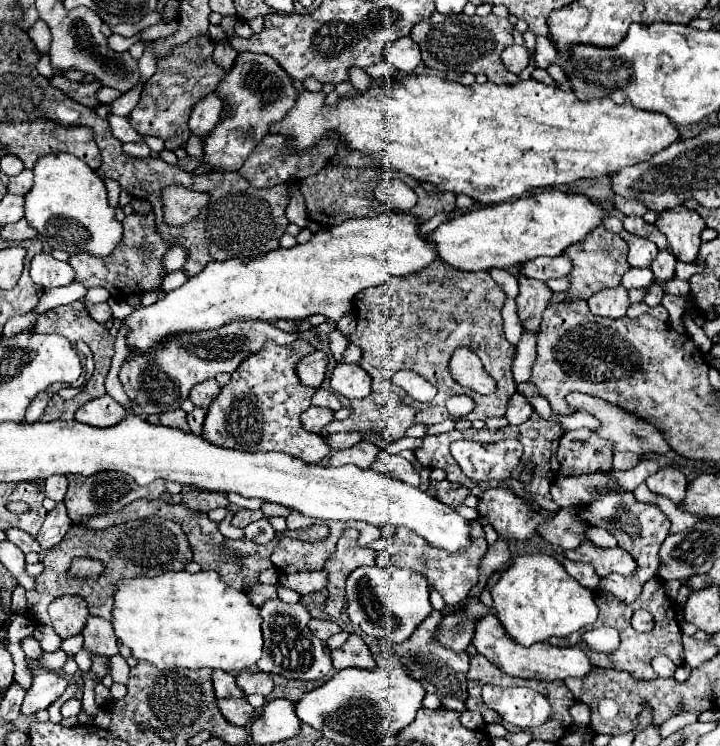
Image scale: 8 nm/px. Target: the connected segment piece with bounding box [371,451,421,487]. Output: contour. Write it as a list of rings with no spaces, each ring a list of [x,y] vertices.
[[[381,451],[377,461],[371,465],[371,469],[379,471],[379,473],[388,474],[395,479],[401,479],[405,483],[411,483],[415,487],[421,485],[421,475],[419,475],[409,461],[398,454]]]

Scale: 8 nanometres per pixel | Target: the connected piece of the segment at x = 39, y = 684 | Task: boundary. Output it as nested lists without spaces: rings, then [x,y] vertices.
[[[41,671],[35,675],[31,689],[25,695],[25,701],[21,705],[21,713],[31,717],[41,709],[47,709],[55,699],[63,695],[67,687],[67,679],[63,675],[53,671]]]

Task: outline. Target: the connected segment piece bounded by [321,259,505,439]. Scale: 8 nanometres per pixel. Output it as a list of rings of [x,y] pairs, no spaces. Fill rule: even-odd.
[[[441,259],[423,271],[405,277],[391,277],[383,285],[359,291],[353,299],[357,329],[349,341],[363,351],[359,365],[373,379],[371,393],[363,399],[351,401],[351,415],[343,421],[331,421],[321,435],[327,439],[339,431],[385,429],[395,439],[403,439],[407,437],[407,429],[417,423],[433,425],[445,421],[443,415],[439,415],[441,419],[435,419],[435,415],[417,415],[419,403],[393,383],[393,375],[401,369],[409,369],[435,385],[439,393],[445,393],[445,399],[455,395],[455,381],[451,379],[451,371],[447,371],[455,347],[495,347],[493,351],[497,351],[495,343],[501,343],[497,337],[505,337],[501,319],[503,303],[505,291],[487,271],[451,271]],[[393,393],[401,399],[395,407]]]

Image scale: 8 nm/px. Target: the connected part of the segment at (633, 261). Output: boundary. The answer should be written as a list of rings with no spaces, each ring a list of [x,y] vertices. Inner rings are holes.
[[[629,233],[625,237],[625,241],[629,241],[627,261],[631,267],[649,267],[651,261],[655,259],[655,255],[659,253],[659,247],[645,237],[637,237],[637,235]]]

